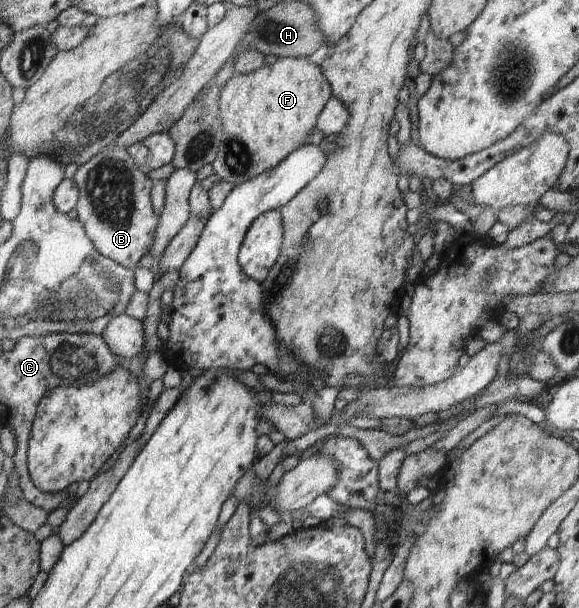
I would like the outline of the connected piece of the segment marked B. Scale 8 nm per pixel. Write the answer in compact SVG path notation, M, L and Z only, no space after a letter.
M115 144L103 148L94 158L80 165L72 180L79 188L79 199L75 206L77 219L94 248L123 267L134 269L136 262L151 249L159 221L150 201L154 182L136 167L126 149Z

